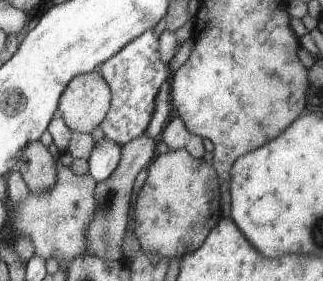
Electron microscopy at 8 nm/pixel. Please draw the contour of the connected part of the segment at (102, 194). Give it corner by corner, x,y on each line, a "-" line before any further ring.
138,136
128,144
122,146
121,160
116,169
105,179
96,184
95,200
99,203
95,209
95,216
87,227
87,251
86,253
104,258
106,261
116,261
122,257
124,249
121,248
124,241
124,231
128,223
128,211
130,211
130,197
132,197
132,185
136,175
142,167
146,167
154,157
156,141
147,136

